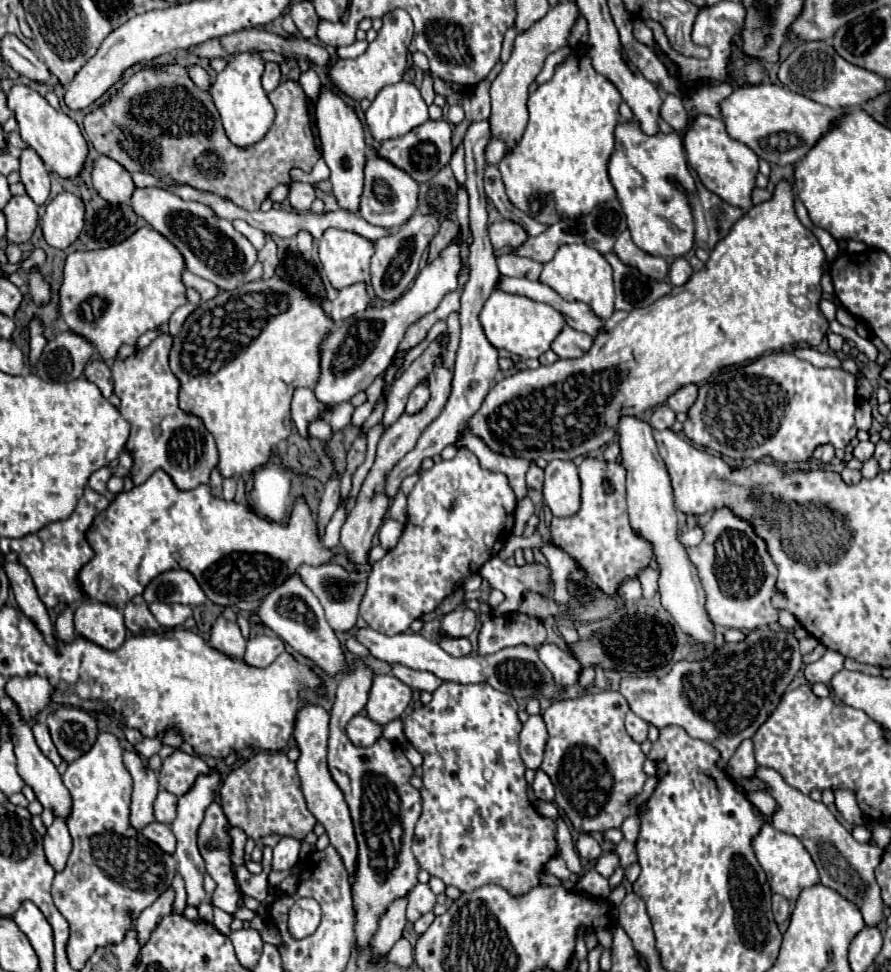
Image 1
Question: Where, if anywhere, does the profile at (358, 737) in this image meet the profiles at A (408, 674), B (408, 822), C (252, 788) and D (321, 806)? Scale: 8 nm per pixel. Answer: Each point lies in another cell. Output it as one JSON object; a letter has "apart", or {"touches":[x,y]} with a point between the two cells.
{"A":"apart","B":{"touches":[356,744]},"C":"apart","D":"apart"}

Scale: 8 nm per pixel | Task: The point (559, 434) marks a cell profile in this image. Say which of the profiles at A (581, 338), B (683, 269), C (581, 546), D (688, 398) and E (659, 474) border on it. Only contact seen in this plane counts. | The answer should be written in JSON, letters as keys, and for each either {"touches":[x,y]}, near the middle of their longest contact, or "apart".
{"A":{"touches":[580,356]},"B":{"touches":[684,282]},"C":{"touches":[586,455]},"D":{"touches":[680,388]},"E":{"touches":[619,421]}}

